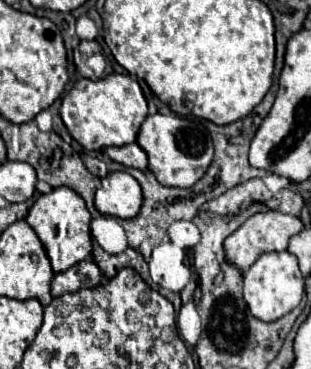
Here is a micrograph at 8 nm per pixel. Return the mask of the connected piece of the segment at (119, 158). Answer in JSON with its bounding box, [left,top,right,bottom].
[104,144,148,170]

